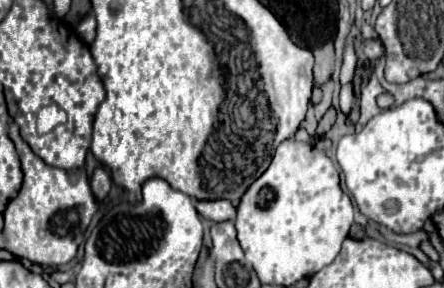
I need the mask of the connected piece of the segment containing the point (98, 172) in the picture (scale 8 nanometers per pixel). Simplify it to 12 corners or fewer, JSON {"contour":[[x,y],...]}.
{"contour":[[103,167],[91,177],[91,189],[99,203],[111,189],[111,179]]}

